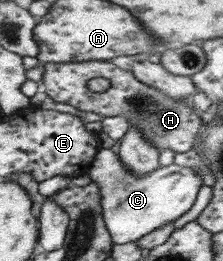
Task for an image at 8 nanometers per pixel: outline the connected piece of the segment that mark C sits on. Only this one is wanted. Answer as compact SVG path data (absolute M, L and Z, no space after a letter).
M100 148L89 174L91 181L99 182L101 186L103 216L115 244L139 241L163 224L179 219L195 205L197 195L205 185L203 177L199 177L191 167L176 164L161 166L147 175L137 175L123 165L120 155L110 148Z

